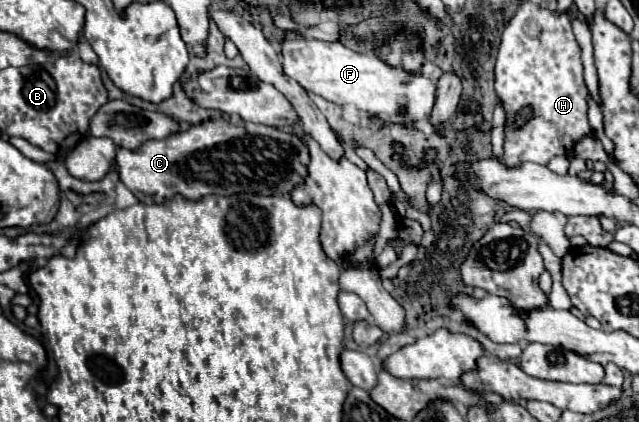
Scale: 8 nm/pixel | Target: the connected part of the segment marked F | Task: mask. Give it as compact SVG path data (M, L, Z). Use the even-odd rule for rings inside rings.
M300 35L284 39L280 43L280 55L284 61L284 73L288 77L298 81L306 91L316 93L336 105L352 103L362 111L394 121L426 121L430 117L434 83L424 75L410 75L402 69L392 69L376 55L356 53L344 47L340 41L326 43Z

